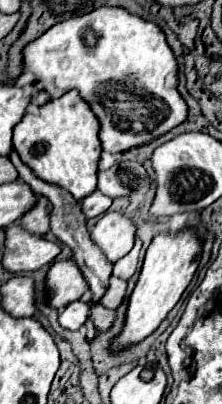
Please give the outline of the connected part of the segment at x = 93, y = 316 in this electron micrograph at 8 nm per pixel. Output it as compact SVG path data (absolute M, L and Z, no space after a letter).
M89 292L83 296L83 300L85 300L87 306L89 306L89 320L95 324L95 328L97 328L99 332L107 330L107 328L111 326L113 318L115 318L115 312L113 312L113 310L107 310L107 308L103 308L103 306L99 306L99 304L95 304L95 302L91 300L91 296L89 296Z

